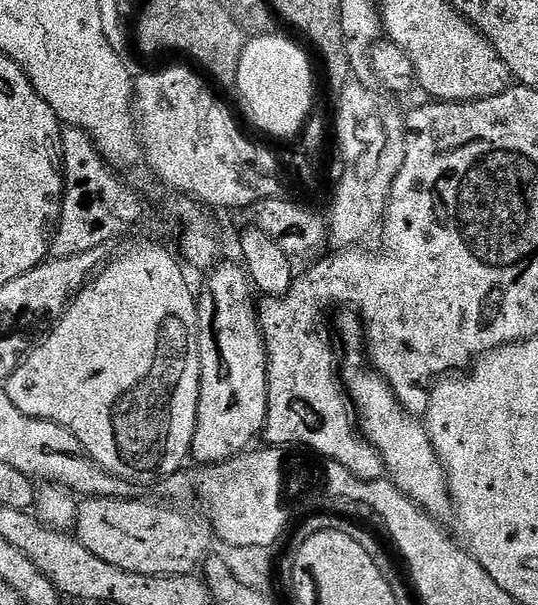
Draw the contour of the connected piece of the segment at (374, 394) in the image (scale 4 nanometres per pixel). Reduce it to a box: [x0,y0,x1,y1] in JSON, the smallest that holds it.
[340,311,452,519]

